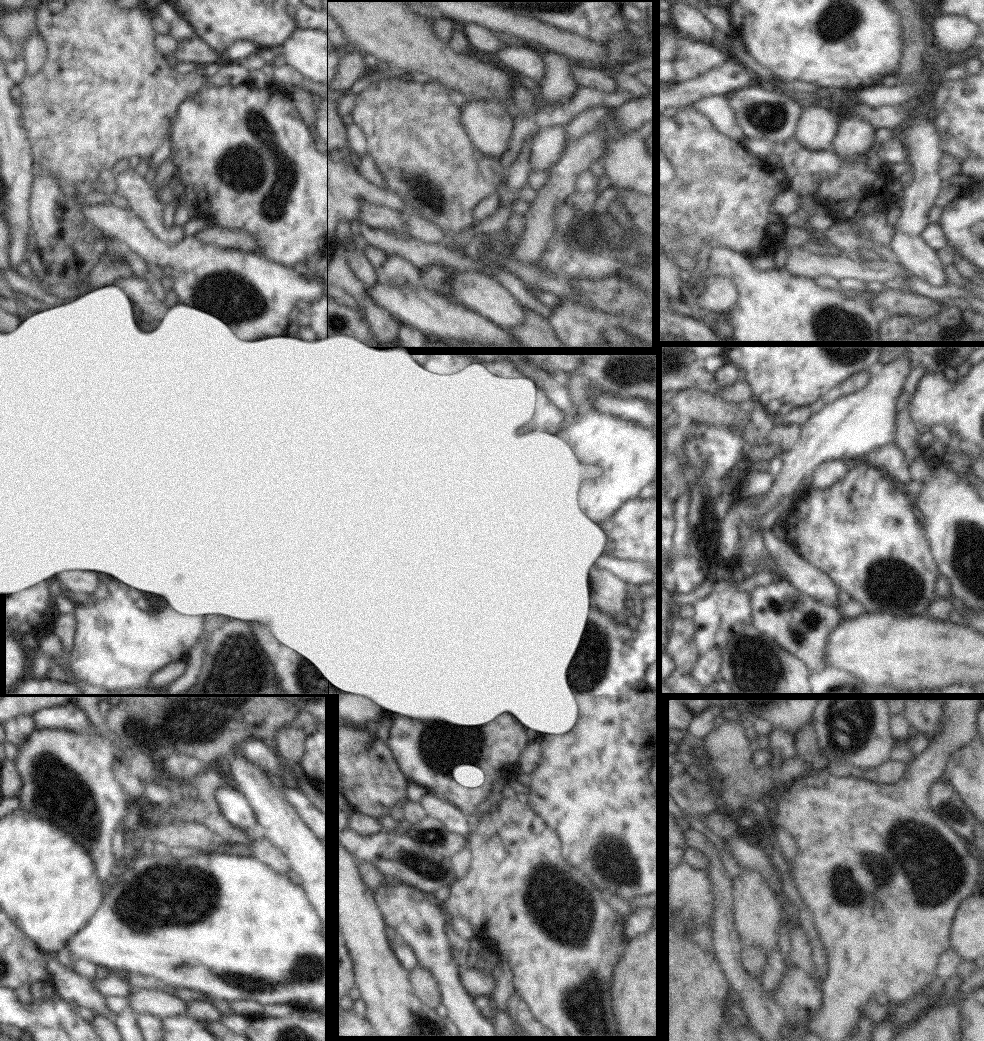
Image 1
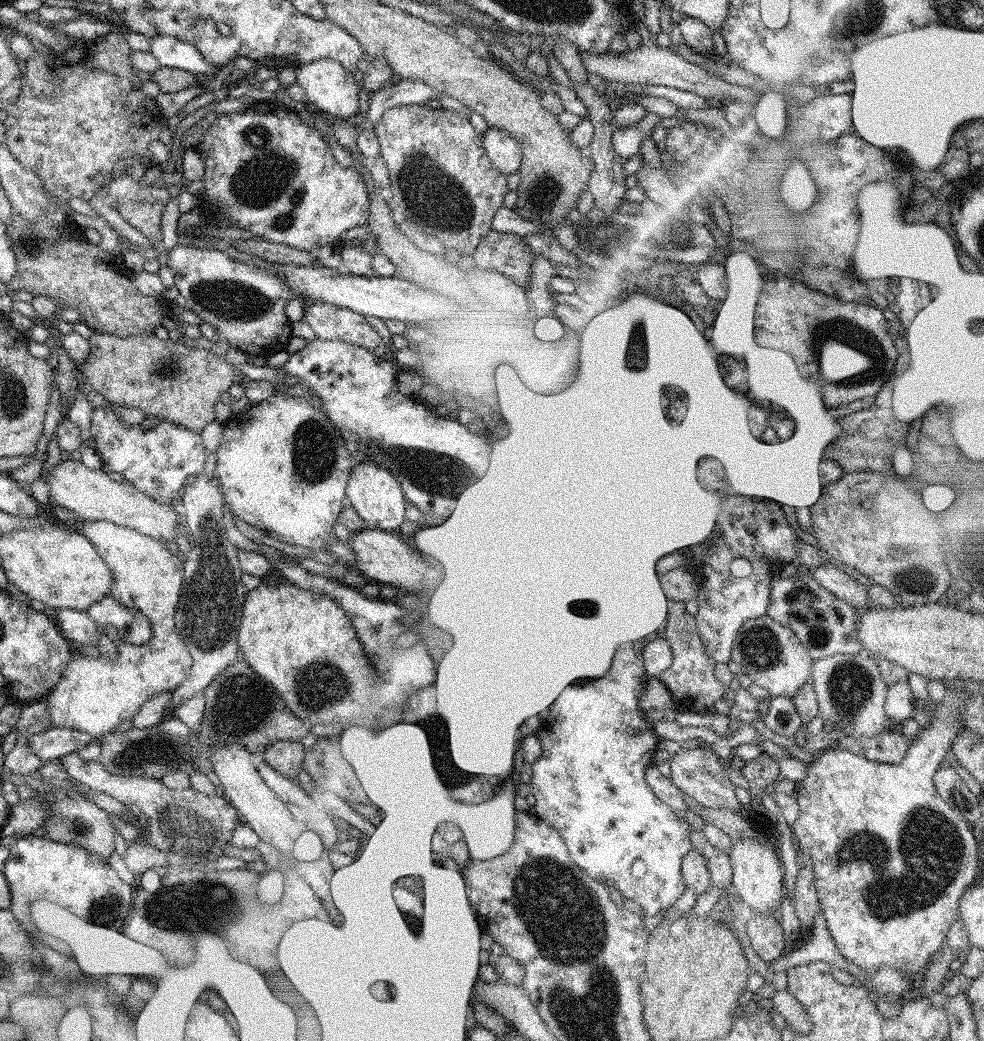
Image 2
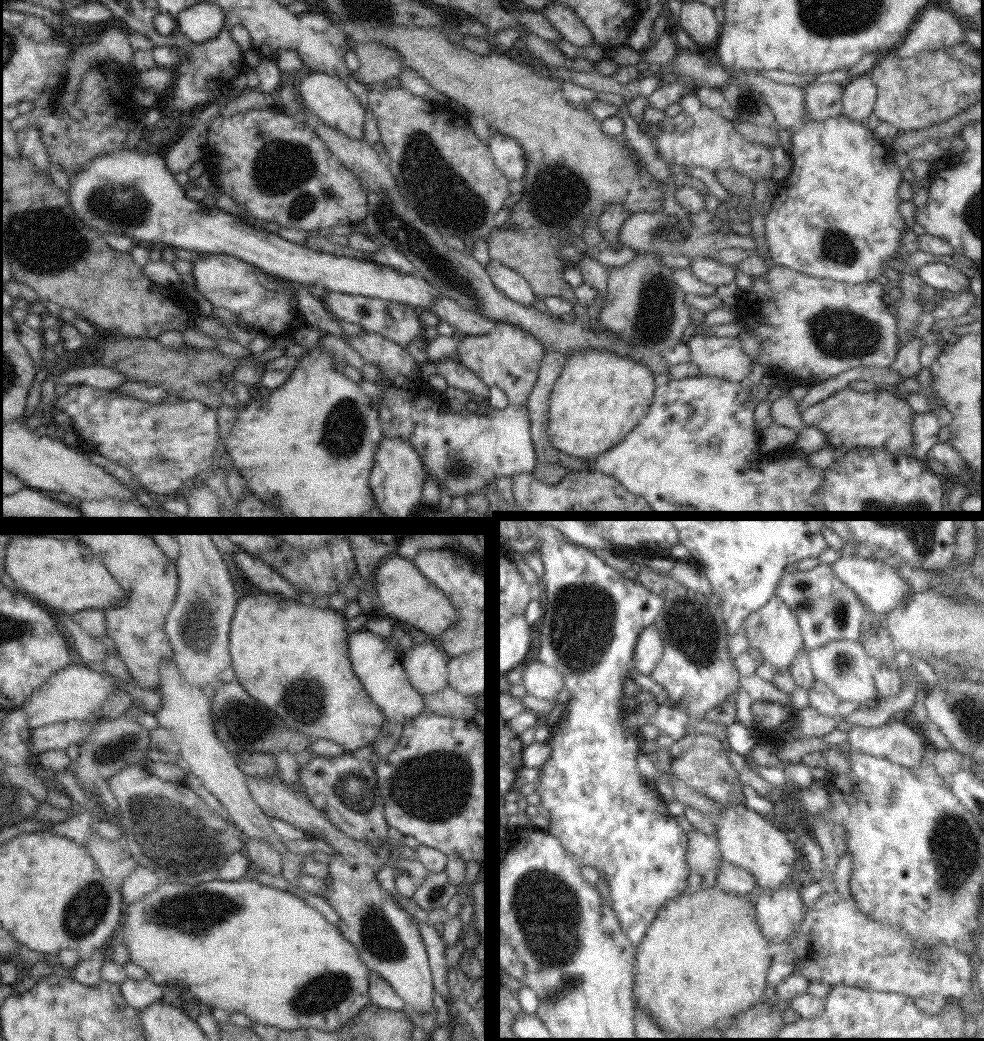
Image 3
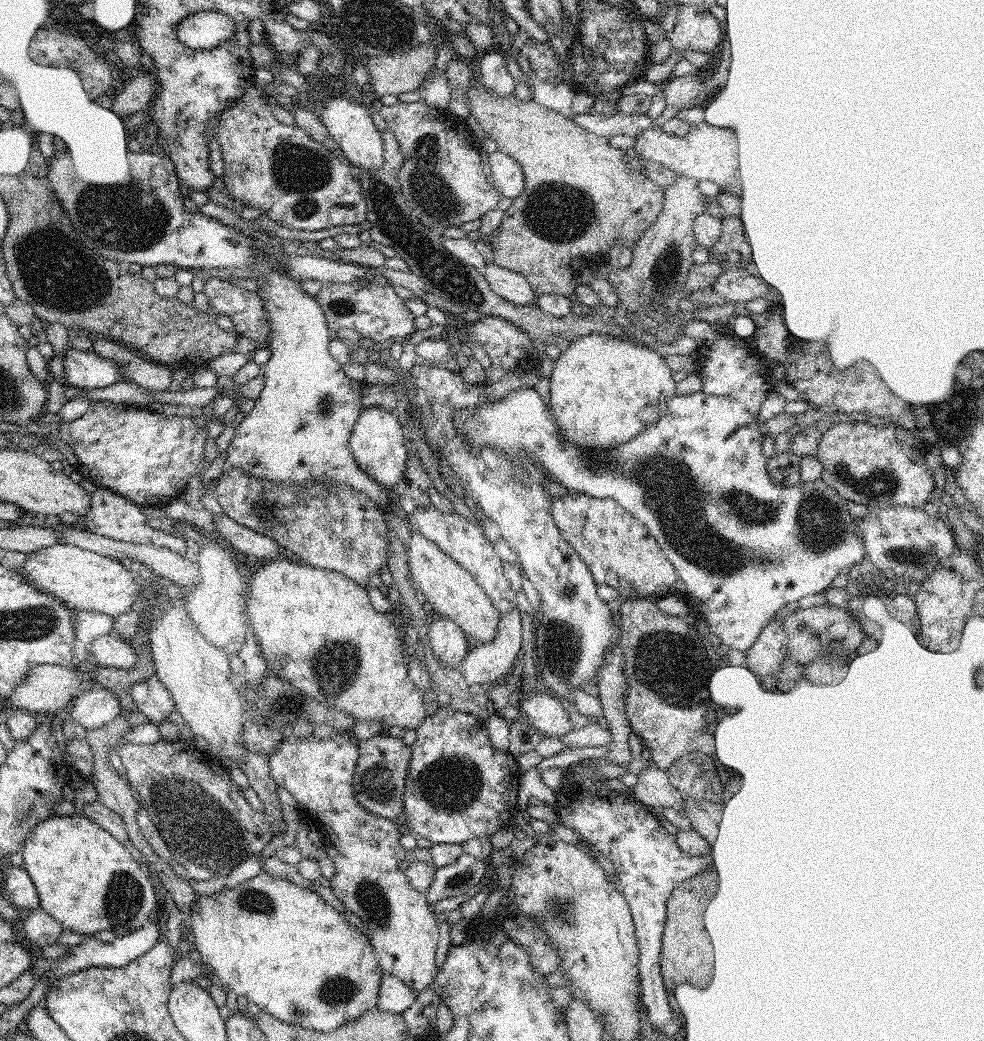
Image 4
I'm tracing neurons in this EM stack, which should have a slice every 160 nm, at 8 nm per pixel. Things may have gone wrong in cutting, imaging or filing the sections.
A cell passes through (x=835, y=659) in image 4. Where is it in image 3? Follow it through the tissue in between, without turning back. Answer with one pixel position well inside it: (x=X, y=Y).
(x=848, y=671)

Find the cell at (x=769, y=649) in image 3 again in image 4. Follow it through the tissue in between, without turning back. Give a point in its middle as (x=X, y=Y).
(x=767, y=655)

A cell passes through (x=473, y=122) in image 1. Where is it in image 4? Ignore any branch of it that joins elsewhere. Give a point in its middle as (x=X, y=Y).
(x=508, y=177)

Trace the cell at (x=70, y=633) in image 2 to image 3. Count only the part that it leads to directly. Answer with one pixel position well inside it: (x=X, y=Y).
(x=91, y=651)

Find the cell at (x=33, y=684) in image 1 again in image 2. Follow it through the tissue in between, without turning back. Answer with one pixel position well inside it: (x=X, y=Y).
(x=58, y=743)

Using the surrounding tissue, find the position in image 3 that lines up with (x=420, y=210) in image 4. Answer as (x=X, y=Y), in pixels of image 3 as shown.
(x=422, y=208)

